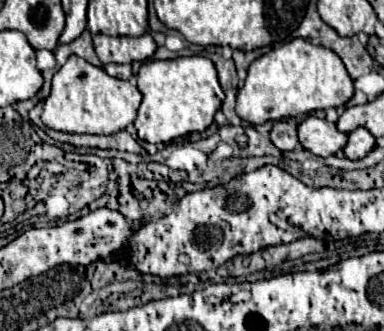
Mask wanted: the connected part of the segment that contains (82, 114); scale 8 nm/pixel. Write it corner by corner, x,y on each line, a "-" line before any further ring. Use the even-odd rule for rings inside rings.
71,55
67,63
53,75
51,93
45,99
41,121
57,131
65,133
95,133
111,135
125,129
135,121
141,93
136,87
136,76
121,81
105,73
101,67
93,67
85,59

